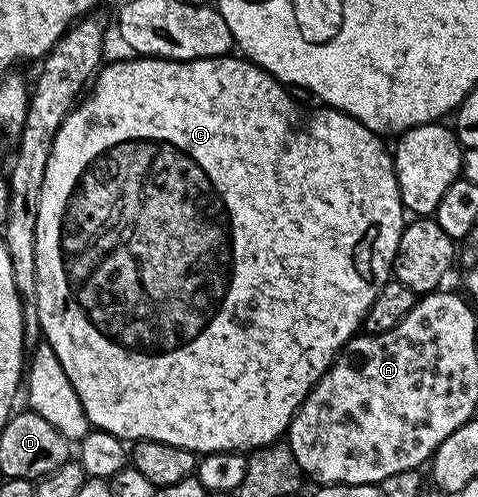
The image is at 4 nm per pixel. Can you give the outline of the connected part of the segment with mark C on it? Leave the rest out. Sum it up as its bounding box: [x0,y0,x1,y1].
[36,54,404,455]

